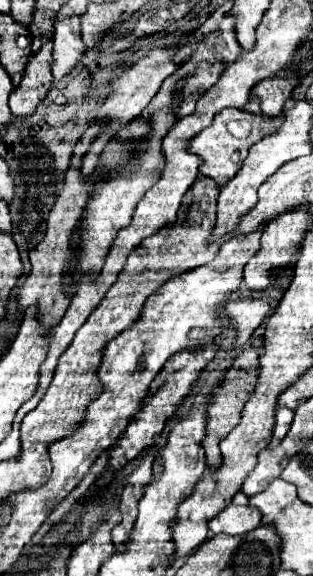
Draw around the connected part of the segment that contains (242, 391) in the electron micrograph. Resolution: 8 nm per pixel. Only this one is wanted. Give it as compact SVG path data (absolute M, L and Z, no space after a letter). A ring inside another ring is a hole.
M262 347L240 351L238 357L232 361L230 369L226 371L226 379L214 389L214 401L210 403L210 411L206 411L206 435L202 439L202 447L206 449L206 465L208 467L218 467L218 463L222 463L220 441L226 439L226 435L238 425L240 411L246 405L246 399L250 399L250 393L254 393L254 383L258 379L260 351L262 351Z

